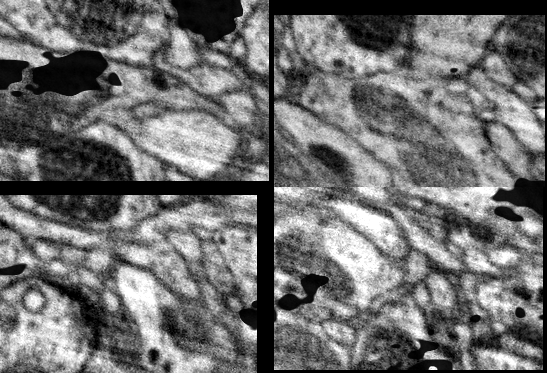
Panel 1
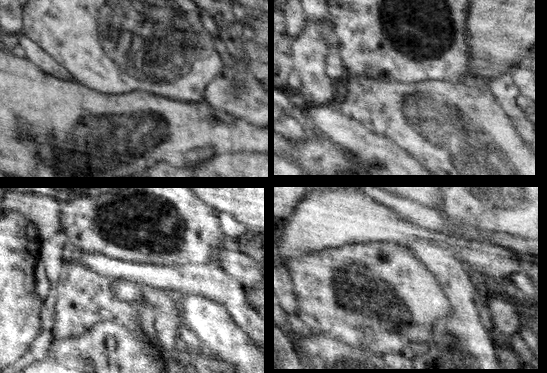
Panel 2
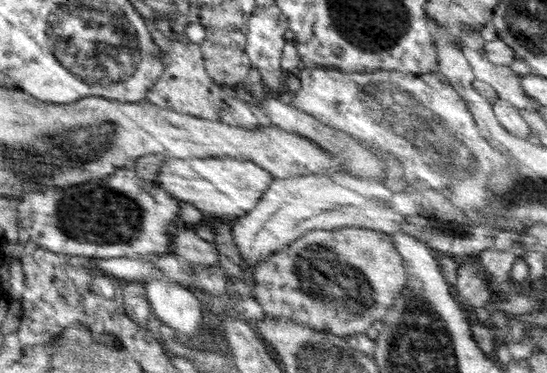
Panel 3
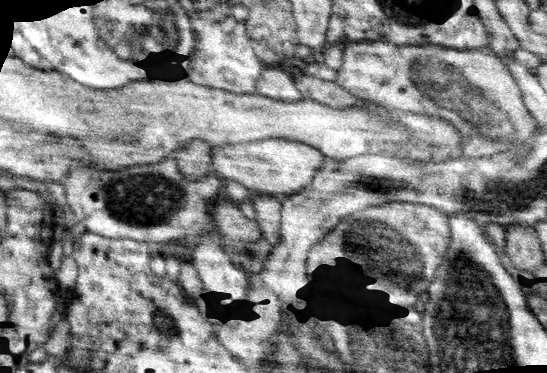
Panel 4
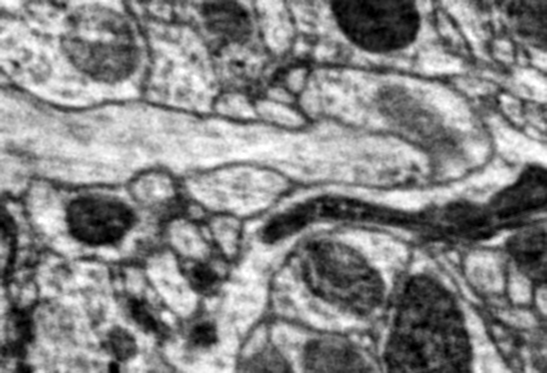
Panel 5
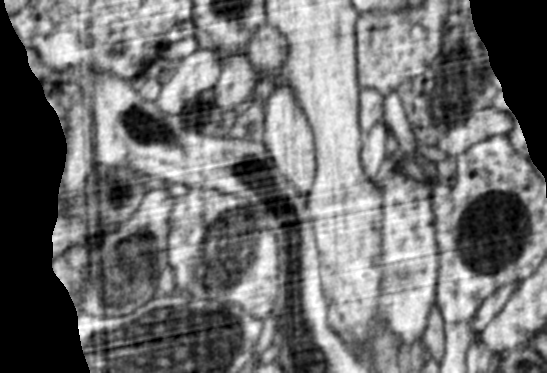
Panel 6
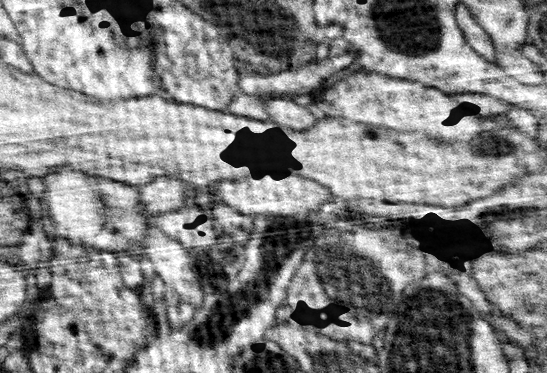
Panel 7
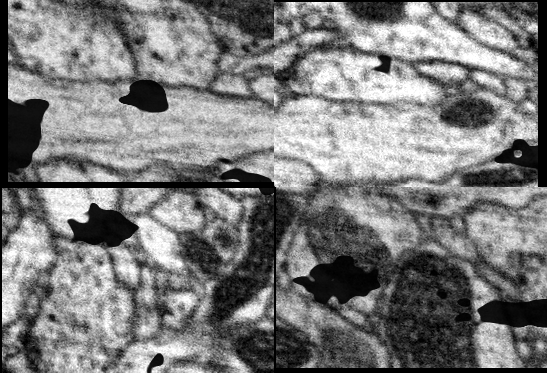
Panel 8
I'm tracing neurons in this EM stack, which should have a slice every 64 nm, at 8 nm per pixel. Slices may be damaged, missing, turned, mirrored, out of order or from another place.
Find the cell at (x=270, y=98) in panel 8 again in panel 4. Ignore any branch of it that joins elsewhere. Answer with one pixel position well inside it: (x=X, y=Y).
(x=325, y=92)

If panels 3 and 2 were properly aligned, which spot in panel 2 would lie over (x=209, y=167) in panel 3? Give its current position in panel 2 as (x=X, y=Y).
(x=254, y=168)

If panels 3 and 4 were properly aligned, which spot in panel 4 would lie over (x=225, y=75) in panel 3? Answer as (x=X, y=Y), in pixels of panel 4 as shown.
(x=270, y=53)

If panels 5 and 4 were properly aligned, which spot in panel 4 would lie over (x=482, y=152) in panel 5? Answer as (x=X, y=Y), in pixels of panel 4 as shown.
(x=520, y=124)

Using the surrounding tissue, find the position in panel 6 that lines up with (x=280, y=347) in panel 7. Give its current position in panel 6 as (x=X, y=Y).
(x=145, y=195)

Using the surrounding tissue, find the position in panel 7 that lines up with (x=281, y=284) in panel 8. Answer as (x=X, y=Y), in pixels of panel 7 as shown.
(x=282, y=309)

